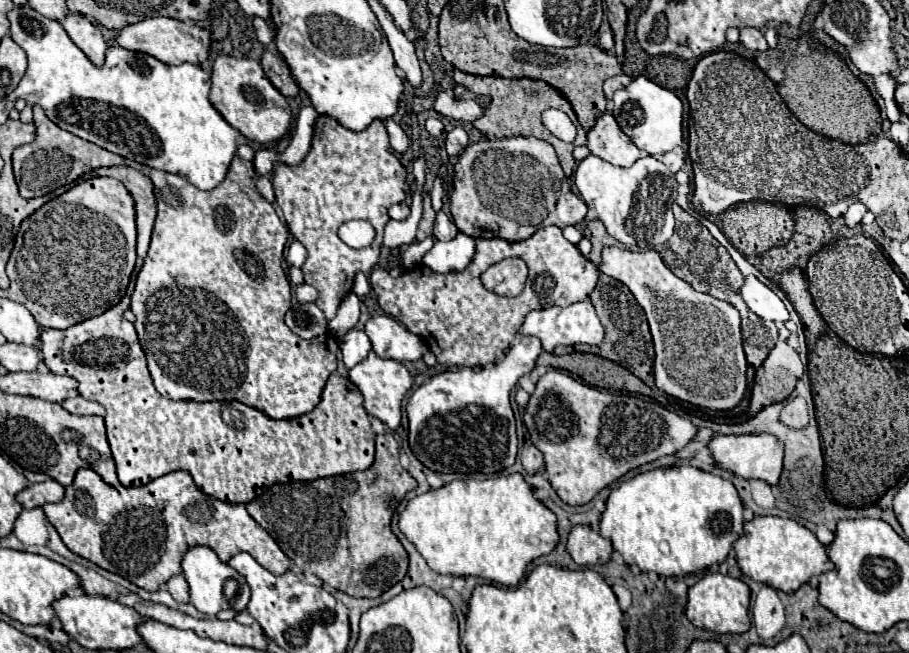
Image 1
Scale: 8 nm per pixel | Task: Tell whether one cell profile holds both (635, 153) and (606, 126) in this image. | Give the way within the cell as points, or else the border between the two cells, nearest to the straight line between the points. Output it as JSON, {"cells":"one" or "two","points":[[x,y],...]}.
{"cells":"one","points":[[621,143]]}

